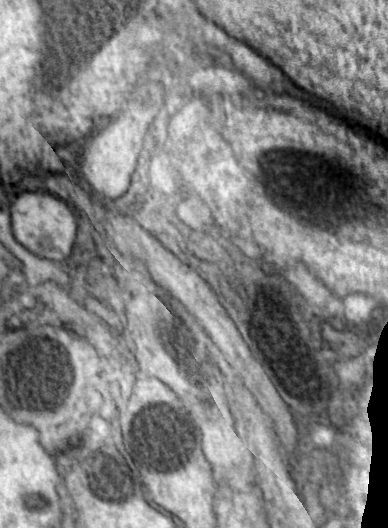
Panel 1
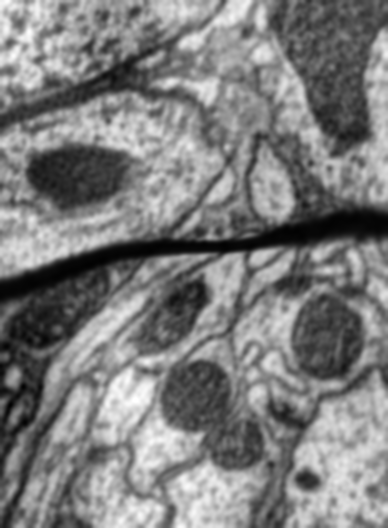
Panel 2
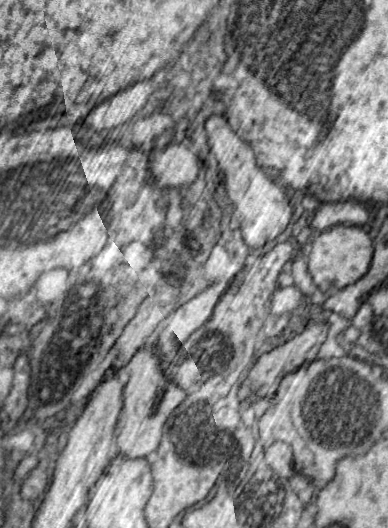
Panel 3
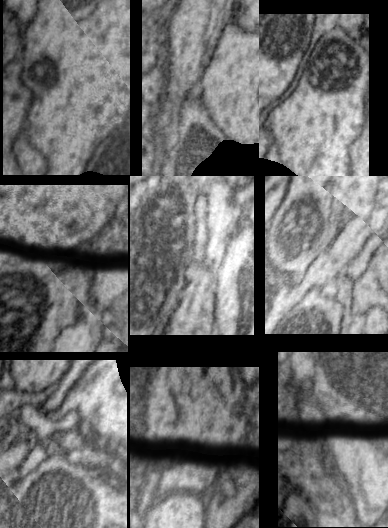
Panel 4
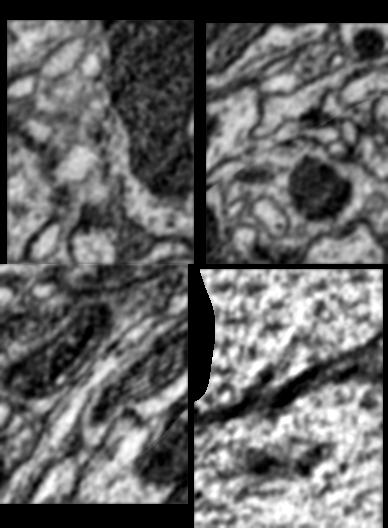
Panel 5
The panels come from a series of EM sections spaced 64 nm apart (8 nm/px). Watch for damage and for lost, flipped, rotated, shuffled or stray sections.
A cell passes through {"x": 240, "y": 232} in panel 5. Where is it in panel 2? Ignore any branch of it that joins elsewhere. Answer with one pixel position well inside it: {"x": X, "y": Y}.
{"x": 257, "y": 399}

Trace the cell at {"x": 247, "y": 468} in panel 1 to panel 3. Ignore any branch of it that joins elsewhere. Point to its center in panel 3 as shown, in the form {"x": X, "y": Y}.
{"x": 147, "y": 400}

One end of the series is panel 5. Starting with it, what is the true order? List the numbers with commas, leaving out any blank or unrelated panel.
5, 2, 1, 3, 4

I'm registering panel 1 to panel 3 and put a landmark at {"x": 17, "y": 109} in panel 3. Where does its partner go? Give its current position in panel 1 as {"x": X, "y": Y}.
{"x": 348, "y": 103}

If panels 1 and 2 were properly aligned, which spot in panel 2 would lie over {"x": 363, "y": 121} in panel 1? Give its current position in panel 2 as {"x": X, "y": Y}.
{"x": 28, "y": 101}

